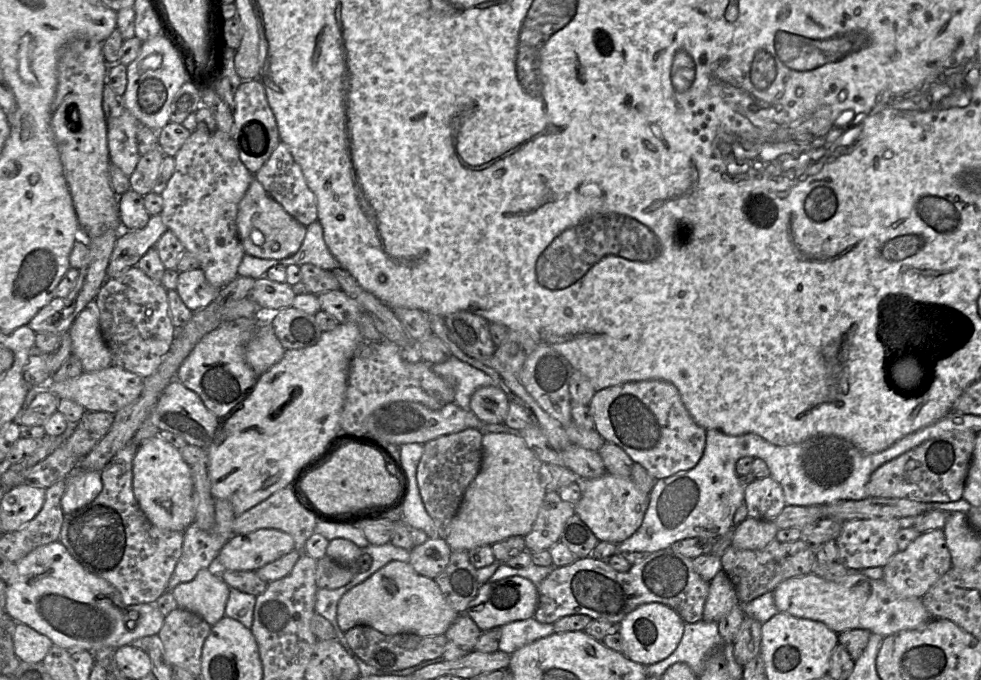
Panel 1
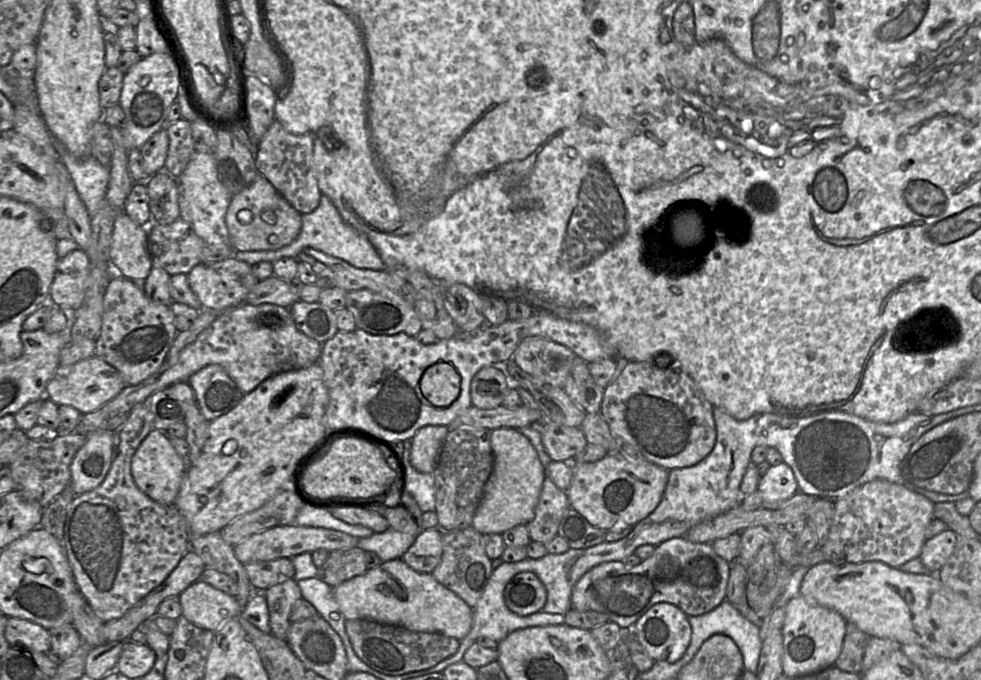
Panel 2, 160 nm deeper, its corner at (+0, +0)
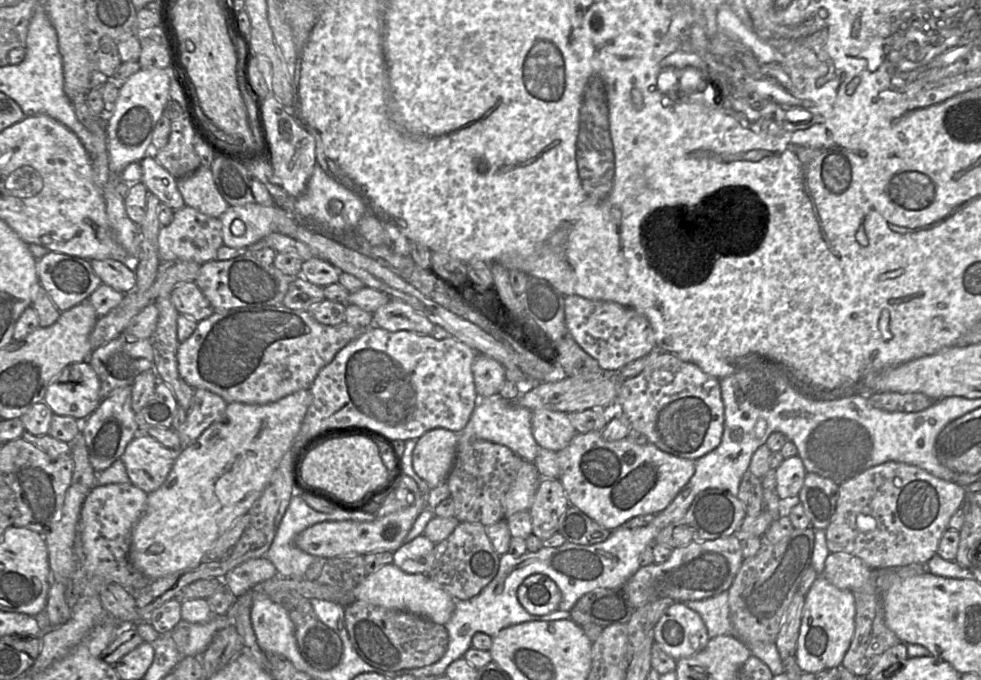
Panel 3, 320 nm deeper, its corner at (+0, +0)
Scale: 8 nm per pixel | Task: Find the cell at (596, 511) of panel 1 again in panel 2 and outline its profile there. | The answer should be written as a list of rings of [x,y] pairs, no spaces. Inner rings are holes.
[[[621,449],[617,452],[608,453],[596,462],[570,465],[573,477],[570,487],[566,491],[570,508],[579,512],[592,526],[607,532],[635,526],[649,516],[661,502],[669,477],[669,470],[647,460],[644,463],[628,461],[622,455]]]

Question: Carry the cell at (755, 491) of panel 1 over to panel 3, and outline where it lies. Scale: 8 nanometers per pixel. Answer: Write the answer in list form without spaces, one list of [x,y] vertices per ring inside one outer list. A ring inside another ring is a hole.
[[[798,455],[784,459],[776,469],[775,490],[783,504],[797,500],[806,473],[803,461]]]

